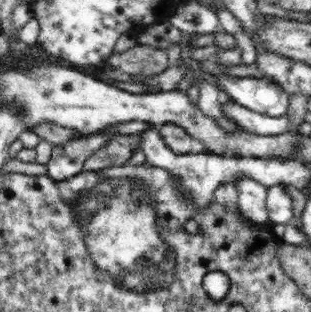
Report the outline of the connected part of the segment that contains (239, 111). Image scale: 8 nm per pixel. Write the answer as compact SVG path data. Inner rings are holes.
M227 101L222 104L223 114L234 120L243 130L253 134L275 136L289 131L289 115L267 116L245 108L235 101Z

